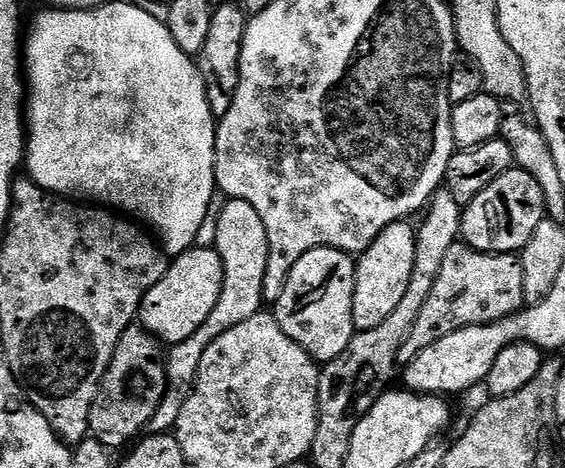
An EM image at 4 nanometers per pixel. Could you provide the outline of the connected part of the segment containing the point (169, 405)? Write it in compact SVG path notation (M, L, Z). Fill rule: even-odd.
M231 199L219 206L217 215L217 239L214 246L216 254L222 259L222 295L218 295L218 303L214 303L214 311L206 318L206 323L190 335L190 339L182 339L182 343L171 346L164 358L166 371L166 389L160 400L158 411L150 419L147 427L149 434L171 434L178 423L178 415L182 415L182 407L186 407L186 399L194 391L194 383L198 375L198 367L202 367L202 355L206 355L206 347L218 339L218 335L226 335L230 327L238 327L238 323L246 323L254 314L261 312L264 295L264 279L268 262L268 240L262 219L250 203Z

